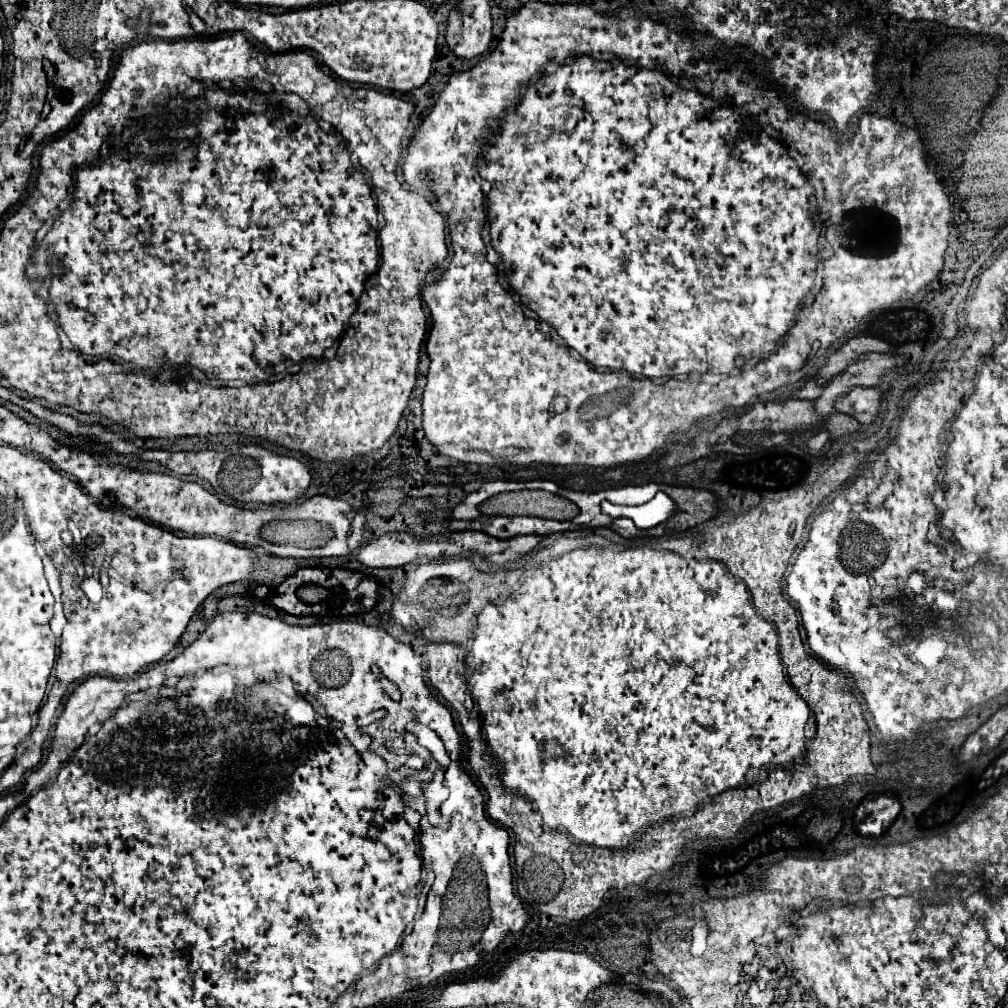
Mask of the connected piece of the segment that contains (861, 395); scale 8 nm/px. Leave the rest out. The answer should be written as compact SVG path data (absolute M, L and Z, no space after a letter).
M851 389L851 393L837 399L837 411L869 425L881 411L881 389Z

